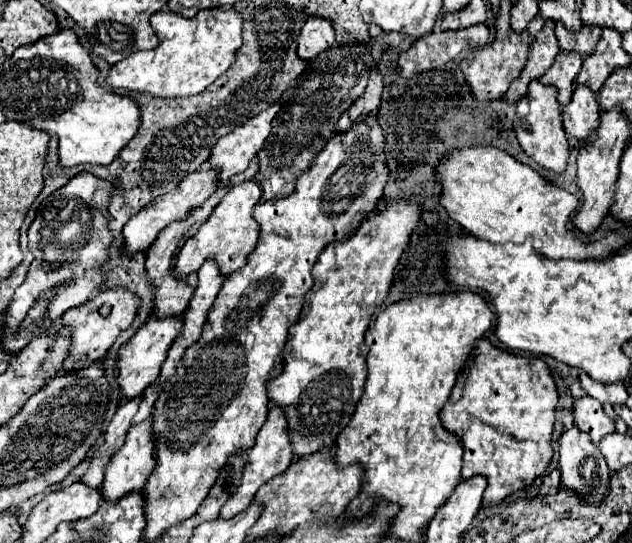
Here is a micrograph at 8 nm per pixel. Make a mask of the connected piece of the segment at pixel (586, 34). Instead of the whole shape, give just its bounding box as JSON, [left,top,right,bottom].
[555,23,601,55]

